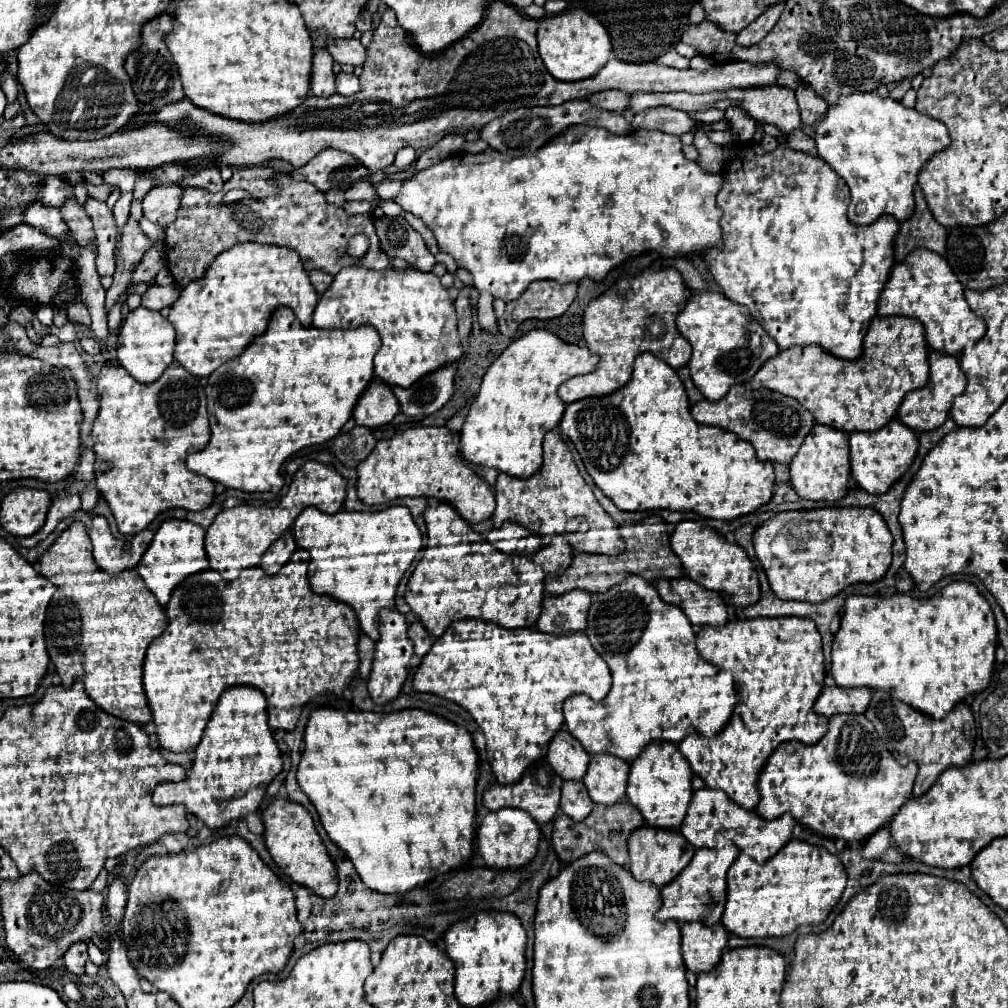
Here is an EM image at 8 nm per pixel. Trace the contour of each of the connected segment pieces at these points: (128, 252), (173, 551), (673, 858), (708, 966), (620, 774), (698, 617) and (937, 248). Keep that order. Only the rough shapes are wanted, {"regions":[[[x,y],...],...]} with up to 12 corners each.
{"regions":[[[128,220],[116,254],[116,274],[106,290],[112,308],[152,240],[138,220]],[[166,520],[136,572],[166,606],[208,570],[204,528]],[[638,828],[630,872],[658,888],[688,866],[696,848],[680,832]],[[682,926],[682,956],[692,974],[712,970],[728,930]],[[594,754],[584,776],[596,804],[626,798],[630,764]],[[658,580],[660,598],[694,626],[722,626],[728,606],[692,580]],[[922,192],[916,218],[900,224],[896,260],[916,248],[944,254],[948,230],[934,220]]]}

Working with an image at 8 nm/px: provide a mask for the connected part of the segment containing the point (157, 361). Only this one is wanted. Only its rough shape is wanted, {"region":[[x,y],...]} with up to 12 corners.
{"region":[[136,308],[118,334],[118,362],[148,384],[174,362],[176,334]]}

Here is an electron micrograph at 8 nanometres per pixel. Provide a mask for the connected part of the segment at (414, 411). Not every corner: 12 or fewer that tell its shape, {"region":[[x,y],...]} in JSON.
{"region":[[456,364],[424,376],[410,388],[394,386],[406,416],[440,410],[454,392]]}

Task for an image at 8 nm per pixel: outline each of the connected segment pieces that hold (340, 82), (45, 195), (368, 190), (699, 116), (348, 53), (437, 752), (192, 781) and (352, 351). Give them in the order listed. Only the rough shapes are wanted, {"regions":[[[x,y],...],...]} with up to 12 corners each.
{"regions":[[[340,72],[336,88],[342,96],[352,96],[360,90],[360,80],[354,74]],[[46,176],[42,202],[52,208],[64,206],[74,190],[60,176]],[[368,180],[352,184],[346,200],[370,200],[376,190]],[[716,108],[692,112],[689,115],[700,122],[722,120],[722,112]],[[332,40],[328,52],[338,64],[364,66],[360,40]],[[320,708],[298,784],[370,890],[472,862],[478,754]],[[228,688],[186,780],[152,800],[216,830],[258,812],[282,756],[268,702]],[[272,314],[208,376],[188,470],[278,494],[374,380],[372,326]]]}

